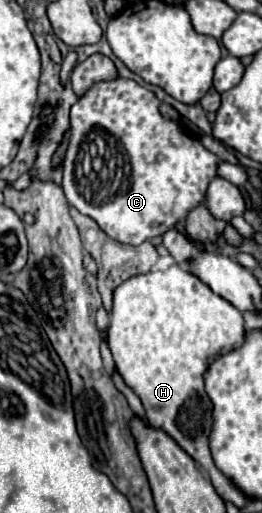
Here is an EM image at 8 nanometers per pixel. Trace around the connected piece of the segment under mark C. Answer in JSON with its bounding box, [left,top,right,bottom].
[63,78,217,246]

